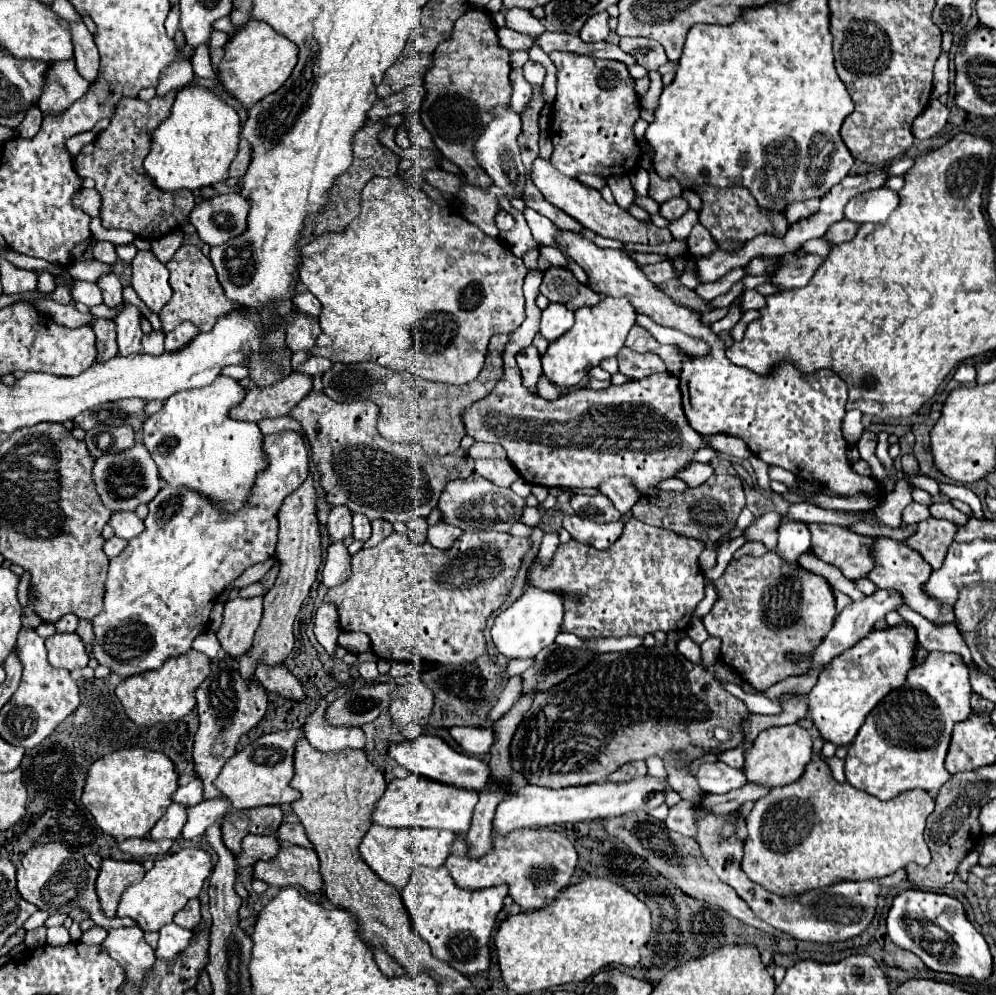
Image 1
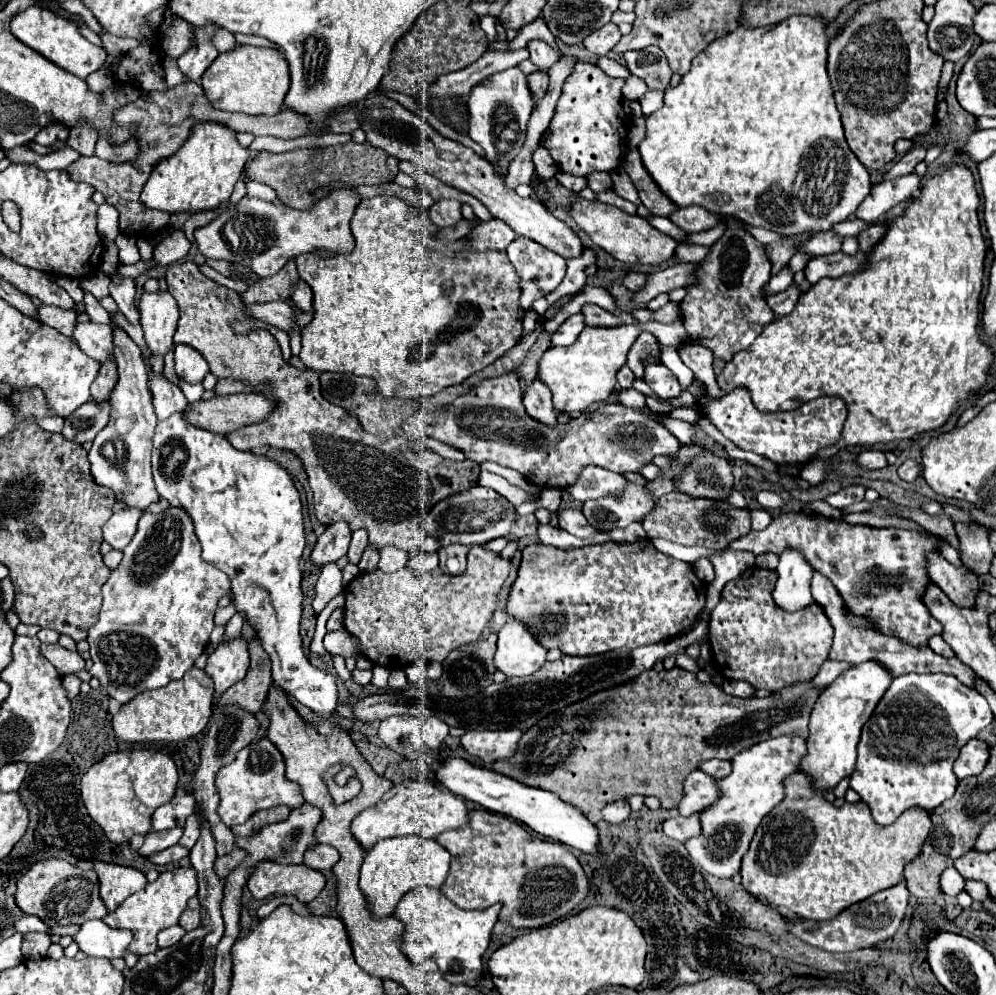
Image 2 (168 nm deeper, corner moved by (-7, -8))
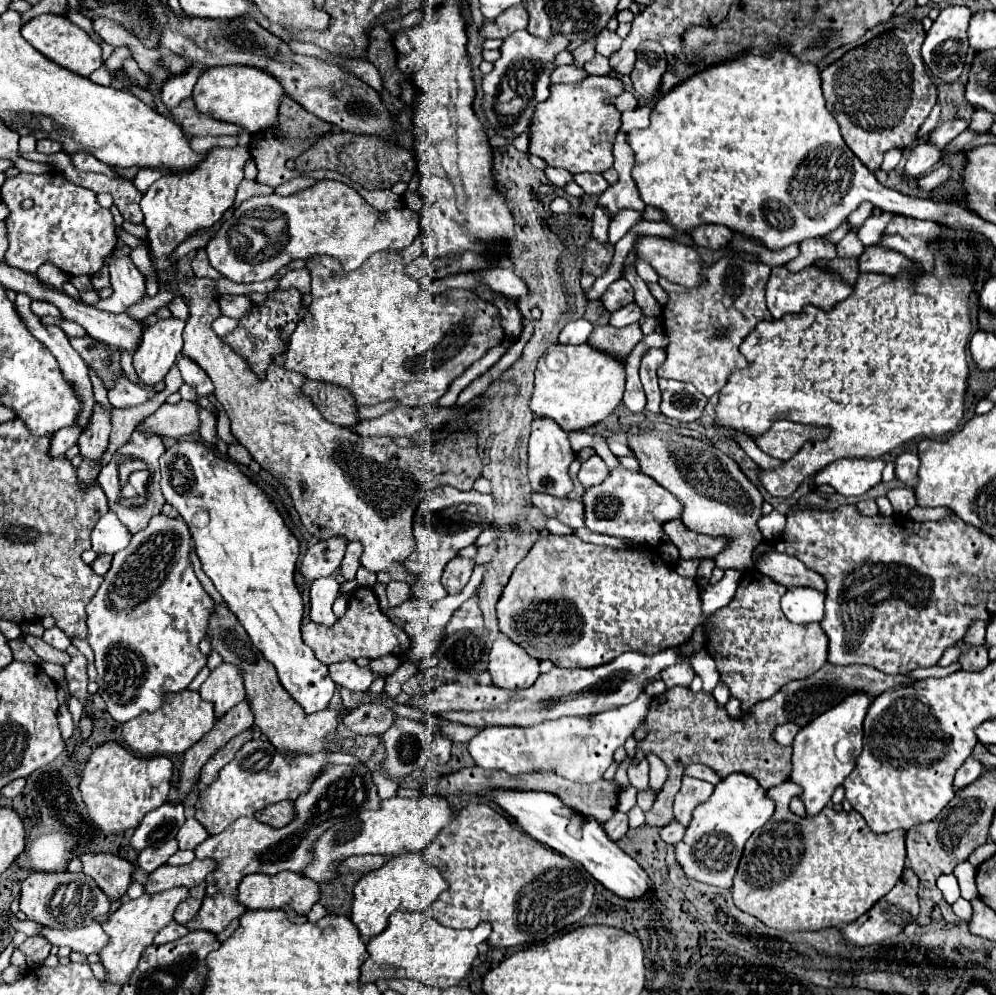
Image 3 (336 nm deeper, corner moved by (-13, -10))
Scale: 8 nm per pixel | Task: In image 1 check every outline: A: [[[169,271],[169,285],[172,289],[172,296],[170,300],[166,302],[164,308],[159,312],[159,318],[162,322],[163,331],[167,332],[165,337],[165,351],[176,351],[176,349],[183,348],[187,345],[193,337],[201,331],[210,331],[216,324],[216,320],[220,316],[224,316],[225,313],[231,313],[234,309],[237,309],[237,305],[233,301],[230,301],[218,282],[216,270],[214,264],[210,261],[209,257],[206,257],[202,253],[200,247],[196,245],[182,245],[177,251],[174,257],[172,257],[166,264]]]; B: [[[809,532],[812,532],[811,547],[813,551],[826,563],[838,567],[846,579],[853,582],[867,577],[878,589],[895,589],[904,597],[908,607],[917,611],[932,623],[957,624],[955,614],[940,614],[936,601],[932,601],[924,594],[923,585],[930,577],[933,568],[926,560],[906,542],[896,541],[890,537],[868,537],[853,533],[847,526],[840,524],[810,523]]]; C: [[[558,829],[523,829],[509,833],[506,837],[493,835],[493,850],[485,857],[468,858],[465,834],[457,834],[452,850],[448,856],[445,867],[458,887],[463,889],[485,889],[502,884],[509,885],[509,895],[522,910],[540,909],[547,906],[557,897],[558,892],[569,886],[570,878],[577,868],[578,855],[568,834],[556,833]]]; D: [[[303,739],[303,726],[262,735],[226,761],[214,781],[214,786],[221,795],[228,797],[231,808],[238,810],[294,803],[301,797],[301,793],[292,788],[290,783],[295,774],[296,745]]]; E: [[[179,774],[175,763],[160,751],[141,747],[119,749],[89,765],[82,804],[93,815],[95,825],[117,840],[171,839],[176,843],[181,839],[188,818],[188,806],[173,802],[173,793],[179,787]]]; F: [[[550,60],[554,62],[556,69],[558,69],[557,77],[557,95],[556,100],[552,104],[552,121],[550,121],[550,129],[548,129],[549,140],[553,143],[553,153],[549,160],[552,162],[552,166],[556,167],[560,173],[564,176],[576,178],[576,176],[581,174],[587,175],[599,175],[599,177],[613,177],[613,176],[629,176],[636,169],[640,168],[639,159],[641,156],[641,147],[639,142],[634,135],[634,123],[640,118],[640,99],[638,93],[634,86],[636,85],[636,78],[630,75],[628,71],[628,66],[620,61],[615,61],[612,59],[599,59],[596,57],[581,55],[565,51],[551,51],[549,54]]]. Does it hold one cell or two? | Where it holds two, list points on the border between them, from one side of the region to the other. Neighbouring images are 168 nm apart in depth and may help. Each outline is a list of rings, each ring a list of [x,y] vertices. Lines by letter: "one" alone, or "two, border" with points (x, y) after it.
A: two, border (198, 330), (190, 320), (183, 320), (167, 332)
B: two, border (871, 538), (868, 542), (868, 553), (872, 560), (872, 566), (867, 571), (867, 576)
C: one
D: one
E: two, border (173, 803), (151, 828), (147, 834), (148, 837)
F: one

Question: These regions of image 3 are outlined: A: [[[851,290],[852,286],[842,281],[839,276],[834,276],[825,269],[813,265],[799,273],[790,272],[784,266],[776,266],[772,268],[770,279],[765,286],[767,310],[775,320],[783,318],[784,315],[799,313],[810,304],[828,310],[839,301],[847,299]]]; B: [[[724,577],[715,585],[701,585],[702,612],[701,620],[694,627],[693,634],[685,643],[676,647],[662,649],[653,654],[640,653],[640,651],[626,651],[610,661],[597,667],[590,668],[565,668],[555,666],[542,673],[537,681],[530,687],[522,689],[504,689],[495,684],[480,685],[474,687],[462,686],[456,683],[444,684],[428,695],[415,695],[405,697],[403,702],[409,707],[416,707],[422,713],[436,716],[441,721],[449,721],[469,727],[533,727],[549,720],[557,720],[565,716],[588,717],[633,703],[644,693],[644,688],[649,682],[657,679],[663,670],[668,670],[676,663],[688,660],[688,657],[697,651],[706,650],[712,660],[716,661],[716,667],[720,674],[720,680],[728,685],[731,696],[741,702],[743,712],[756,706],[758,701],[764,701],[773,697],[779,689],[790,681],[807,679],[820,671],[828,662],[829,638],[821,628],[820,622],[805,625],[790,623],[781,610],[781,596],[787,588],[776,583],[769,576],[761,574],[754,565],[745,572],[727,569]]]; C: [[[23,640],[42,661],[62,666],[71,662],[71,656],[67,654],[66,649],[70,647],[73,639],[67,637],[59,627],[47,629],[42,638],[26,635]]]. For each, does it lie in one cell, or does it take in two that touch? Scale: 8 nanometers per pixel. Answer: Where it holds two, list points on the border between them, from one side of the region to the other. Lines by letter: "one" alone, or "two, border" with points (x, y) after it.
A: one
B: two, border (742, 572), (730, 600), (710, 618), (706, 649)
C: two, border (42, 637), (46, 643), (65, 651)

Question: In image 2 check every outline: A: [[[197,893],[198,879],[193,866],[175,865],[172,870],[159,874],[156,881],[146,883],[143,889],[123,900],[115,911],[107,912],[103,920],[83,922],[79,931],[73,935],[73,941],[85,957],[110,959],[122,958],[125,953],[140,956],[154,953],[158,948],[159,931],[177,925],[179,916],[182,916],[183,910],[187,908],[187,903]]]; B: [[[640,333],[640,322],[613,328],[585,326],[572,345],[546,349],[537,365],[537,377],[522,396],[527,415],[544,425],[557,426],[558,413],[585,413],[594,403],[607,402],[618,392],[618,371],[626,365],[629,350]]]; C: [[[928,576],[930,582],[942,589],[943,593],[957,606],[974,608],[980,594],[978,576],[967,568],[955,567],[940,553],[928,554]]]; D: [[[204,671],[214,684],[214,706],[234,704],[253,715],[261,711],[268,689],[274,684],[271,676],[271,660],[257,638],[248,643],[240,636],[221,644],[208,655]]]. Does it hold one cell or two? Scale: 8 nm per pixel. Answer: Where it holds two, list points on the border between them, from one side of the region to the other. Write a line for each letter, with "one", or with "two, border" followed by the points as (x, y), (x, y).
A: two, border (102, 922), (113, 928), (127, 929), (130, 932), (132, 938), (125, 948), (126, 952)
B: two, border (536, 378), (550, 390), (552, 408), (557, 414)
C: one
D: two, border (248, 643), (249, 666), (244, 676), (215, 696)

